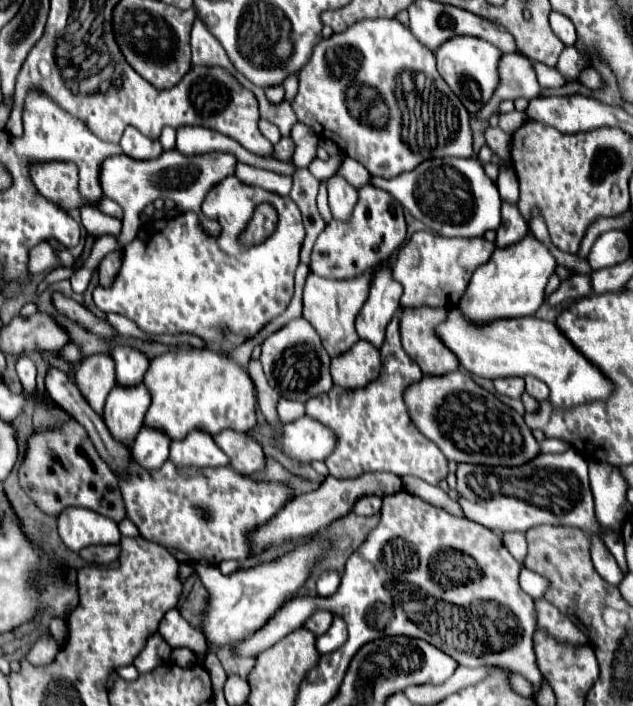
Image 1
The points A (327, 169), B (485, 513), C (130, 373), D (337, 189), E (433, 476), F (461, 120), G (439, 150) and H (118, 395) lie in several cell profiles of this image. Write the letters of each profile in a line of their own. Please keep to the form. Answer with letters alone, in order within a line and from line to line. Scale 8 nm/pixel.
A
B
C
D
E
F G
H

